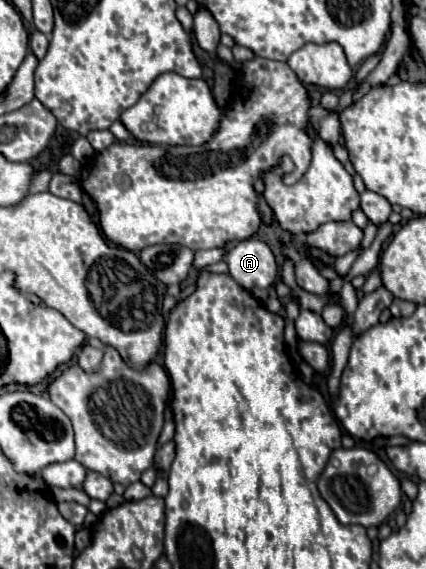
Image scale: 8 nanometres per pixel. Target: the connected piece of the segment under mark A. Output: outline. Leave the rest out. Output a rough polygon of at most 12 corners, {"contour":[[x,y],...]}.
{"contour":[[245,239],[225,261],[245,289],[271,287],[277,263],[267,243]]}

